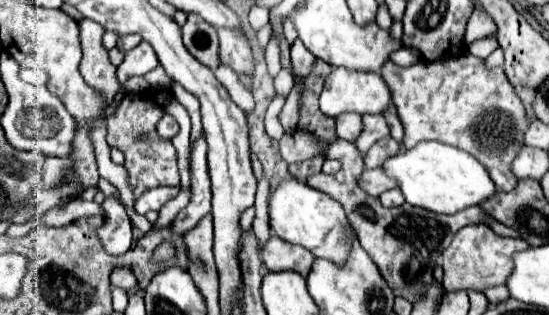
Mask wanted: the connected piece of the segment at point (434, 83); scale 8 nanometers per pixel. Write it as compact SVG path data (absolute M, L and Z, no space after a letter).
M472 54L438 62L416 62L408 68L386 62L380 76L392 92L392 102L404 124L402 146L408 150L422 140L452 144L476 156L488 170L498 190L510 192L518 180L510 174L510 162L520 150L528 118L502 68L486 70L482 60Z

